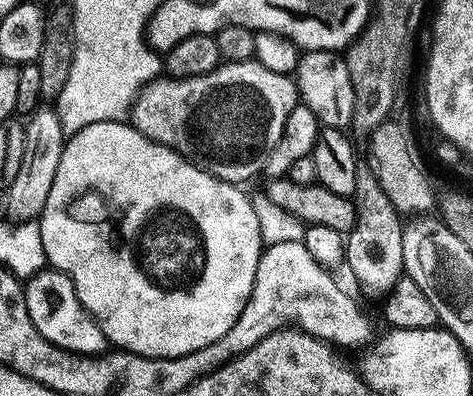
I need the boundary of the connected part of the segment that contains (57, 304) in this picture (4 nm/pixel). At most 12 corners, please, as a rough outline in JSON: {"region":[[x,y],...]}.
{"region":[[43,267],[24,285],[28,315],[50,343],[107,352],[72,279]]}

